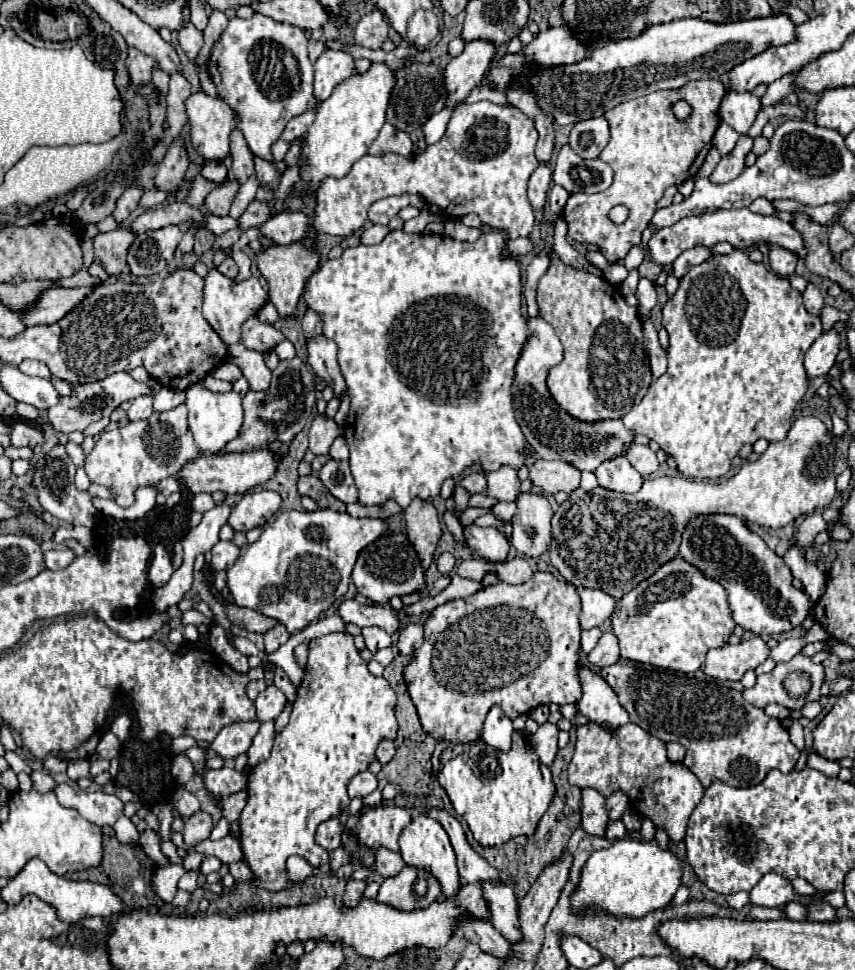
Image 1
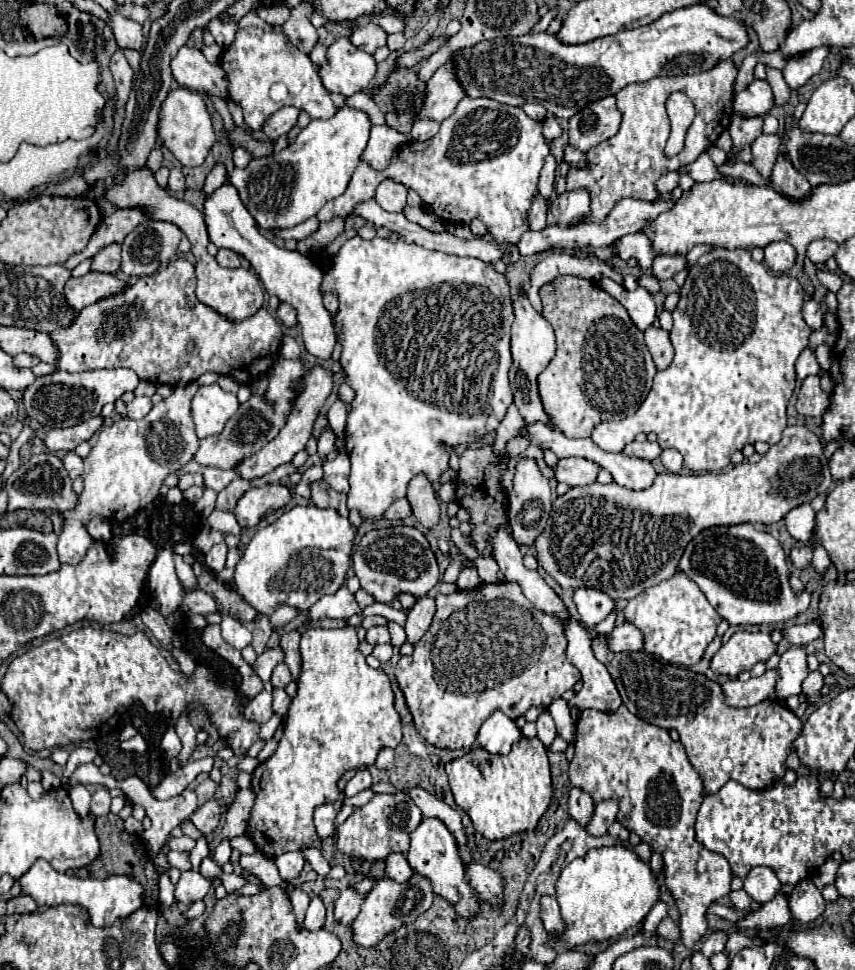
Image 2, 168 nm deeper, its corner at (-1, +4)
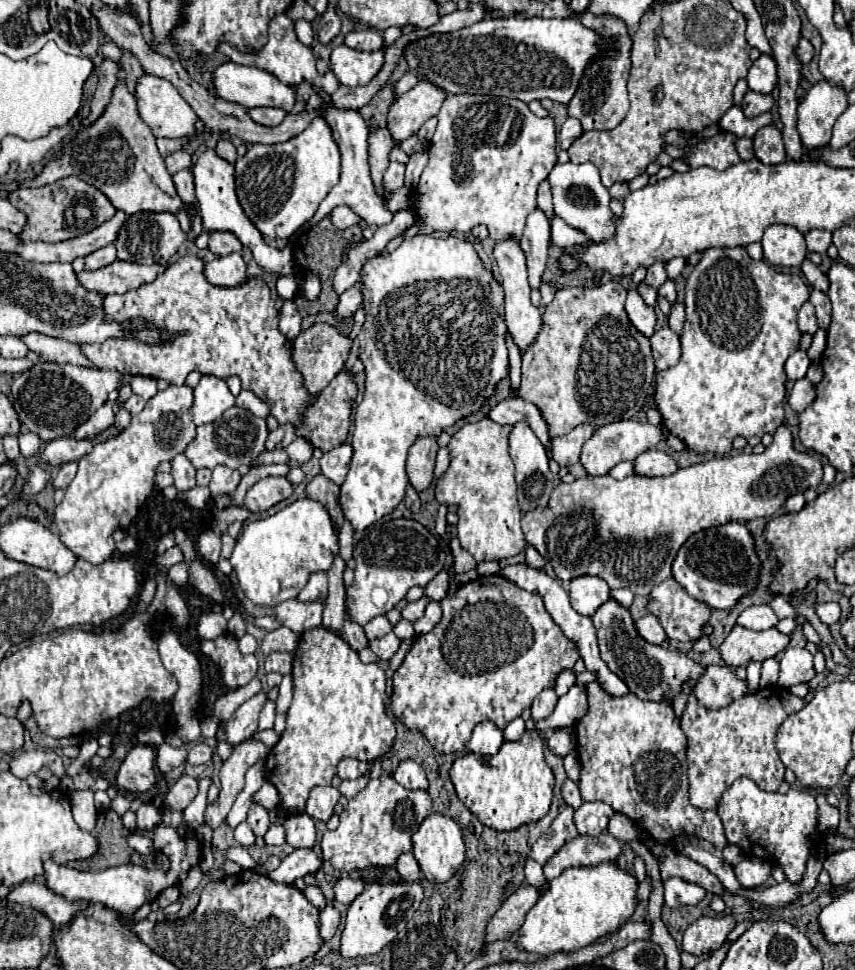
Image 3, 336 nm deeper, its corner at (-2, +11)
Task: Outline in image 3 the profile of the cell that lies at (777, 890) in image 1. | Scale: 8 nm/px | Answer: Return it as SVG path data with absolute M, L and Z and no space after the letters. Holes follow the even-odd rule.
M746 857L734 867L734 873L736 873L736 879L742 887L752 889L752 887L762 885L770 877L770 869L772 869L772 865L764 859Z

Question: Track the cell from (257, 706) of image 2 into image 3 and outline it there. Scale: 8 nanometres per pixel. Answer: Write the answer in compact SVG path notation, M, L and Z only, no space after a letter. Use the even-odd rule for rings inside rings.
M258 693L252 699L244 701L234 711L234 715L228 719L228 723L226 723L226 741L228 741L230 747L240 745L242 741L250 739L256 733L258 715L260 715L260 709L262 709L264 701L266 701L266 693Z

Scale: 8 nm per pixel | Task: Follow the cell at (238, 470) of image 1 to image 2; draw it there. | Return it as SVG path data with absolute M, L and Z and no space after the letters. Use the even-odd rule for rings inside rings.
M321 366L309 370L307 378L305 378L305 386L303 386L303 392L299 394L299 398L295 398L295 406L291 410L291 416L287 420L287 426L283 426L283 430L279 432L279 436L275 440L271 440L267 446L263 446L259 452L255 452L253 456L241 460L237 464L237 474L243 478L243 480L255 480L255 478L261 478L269 472L273 472L277 466L281 464L287 464L293 460L293 456L305 448L309 436L311 436L311 430L313 430L313 422L319 414L319 408L323 406L325 398L329 396L331 392L331 374L327 370L323 370Z

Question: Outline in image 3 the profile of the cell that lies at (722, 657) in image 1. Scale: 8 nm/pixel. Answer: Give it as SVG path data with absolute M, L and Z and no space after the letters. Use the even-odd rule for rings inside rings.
M740 625L732 627L720 645L724 663L732 669L746 667L750 661L764 661L776 657L790 643L790 635L780 633L776 627L768 631L750 631Z

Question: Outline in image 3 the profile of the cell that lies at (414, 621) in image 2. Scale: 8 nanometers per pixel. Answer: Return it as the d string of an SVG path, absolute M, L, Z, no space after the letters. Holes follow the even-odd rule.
M442 569L442 571L424 587L424 593L426 593L432 601L442 601L442 599L446 597L446 591L448 591L448 581L450 581L448 569Z

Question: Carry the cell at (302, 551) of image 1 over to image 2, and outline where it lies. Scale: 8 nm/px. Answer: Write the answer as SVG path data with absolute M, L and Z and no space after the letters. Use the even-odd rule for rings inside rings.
M313 504L295 506L283 516L279 516L273 524L259 528L257 534L251 538L251 542L245 546L243 556L235 566L233 574L235 588L245 598L247 604L251 604L257 612L265 616L271 616L283 604L293 608L311 608L321 596L335 594L343 586L347 570L351 566L351 550L355 536L357 536L355 526L349 522L349 518L341 516L337 510L317 508Z

